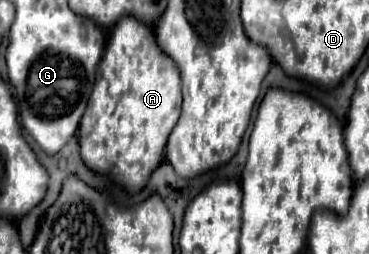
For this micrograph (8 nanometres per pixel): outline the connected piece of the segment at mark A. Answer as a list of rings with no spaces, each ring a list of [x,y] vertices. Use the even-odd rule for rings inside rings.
[[[123,16],[109,32],[105,54],[97,68],[95,86],[79,126],[81,156],[93,172],[105,172],[127,190],[141,190],[149,174],[159,166],[165,156],[167,138],[179,118],[181,106],[181,72],[171,56],[161,52],[155,42],[153,30],[133,16]]]

